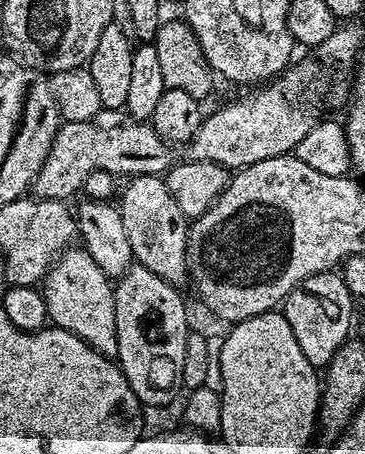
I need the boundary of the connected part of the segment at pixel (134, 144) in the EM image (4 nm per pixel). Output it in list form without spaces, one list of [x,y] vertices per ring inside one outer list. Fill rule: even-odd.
[[[101,108],[97,114],[86,120],[77,122],[64,122],[60,130],[56,133],[52,150],[48,153],[48,159],[42,164],[34,183],[34,194],[37,198],[49,198],[50,200],[72,200],[72,197],[83,191],[84,181],[92,172],[108,172],[115,176],[128,174],[135,176],[137,174],[163,175],[165,171],[173,165],[174,157],[170,151],[169,143],[158,136],[158,132],[147,121],[133,118],[127,109],[106,110]]]

